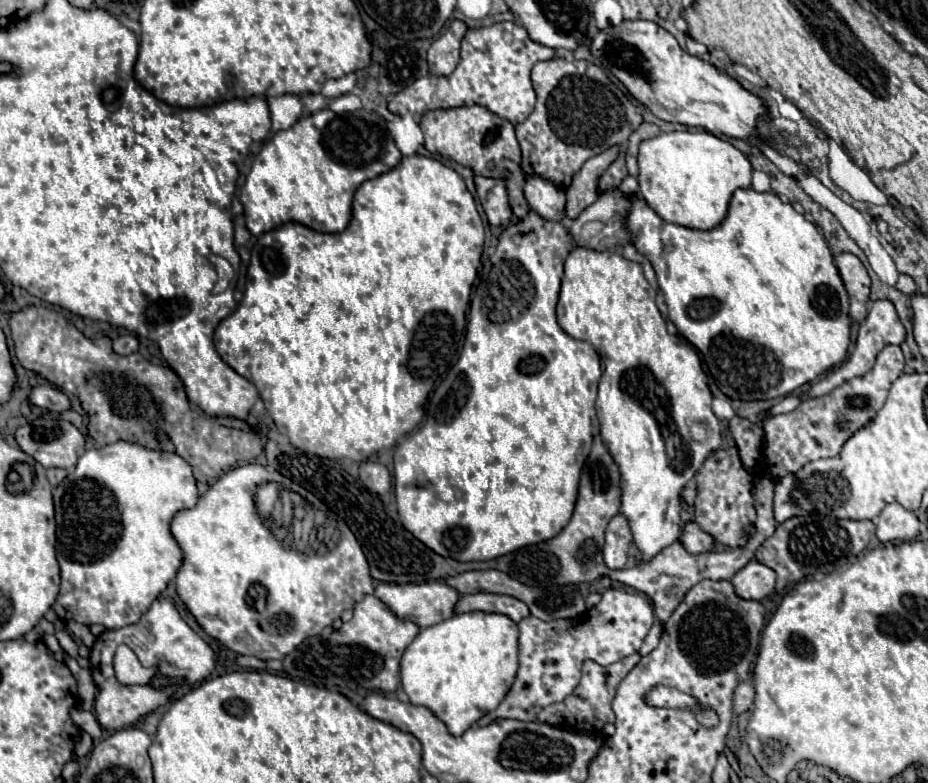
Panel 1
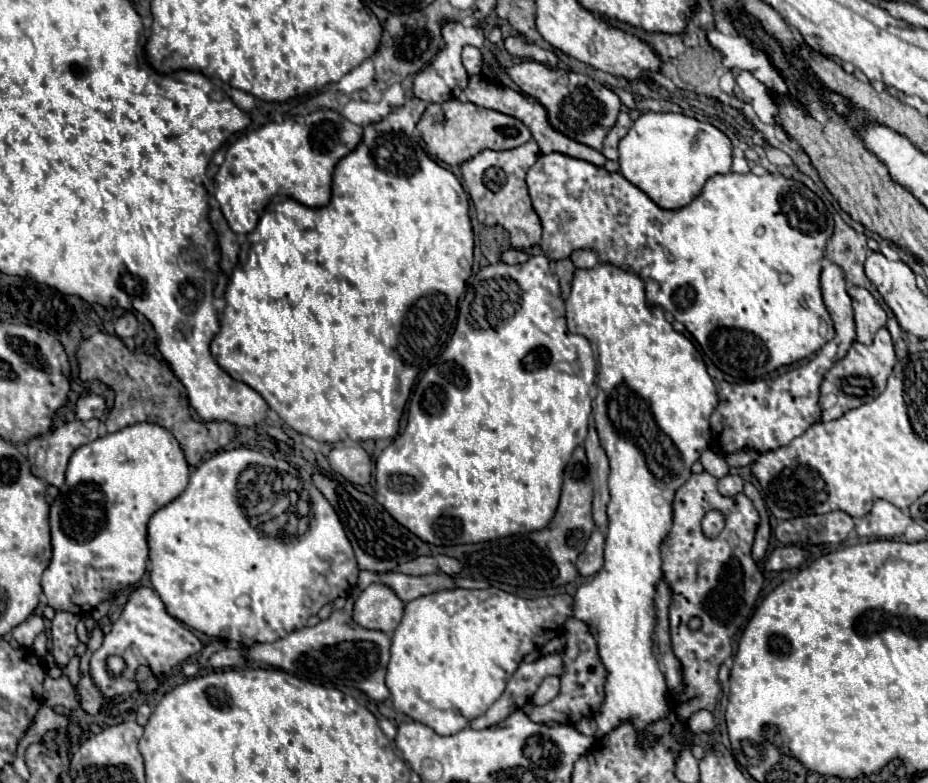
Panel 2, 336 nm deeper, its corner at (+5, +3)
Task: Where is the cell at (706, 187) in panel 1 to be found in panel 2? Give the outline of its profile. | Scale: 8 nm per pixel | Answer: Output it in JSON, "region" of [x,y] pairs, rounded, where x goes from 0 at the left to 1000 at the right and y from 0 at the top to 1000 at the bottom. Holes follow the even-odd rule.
{"region":[[[693,143],[667,179],[667,220],[719,268],[740,263],[768,222],[788,220],[788,179],[770,161],[727,143]]]}

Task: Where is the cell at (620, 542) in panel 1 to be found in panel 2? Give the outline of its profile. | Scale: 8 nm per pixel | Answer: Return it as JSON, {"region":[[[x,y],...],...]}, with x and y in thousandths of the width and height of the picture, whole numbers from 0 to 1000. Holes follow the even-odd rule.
{"region":[[[641,674],[630,702],[624,708],[620,723],[624,736],[639,736],[648,728],[650,723],[650,695],[652,695],[652,685]]]}

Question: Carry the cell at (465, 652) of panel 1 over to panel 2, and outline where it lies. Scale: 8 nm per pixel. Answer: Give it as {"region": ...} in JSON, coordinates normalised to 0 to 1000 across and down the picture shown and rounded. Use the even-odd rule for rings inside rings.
{"region":[[[484,751],[458,759],[436,771],[434,789],[426,802],[421,820],[421,843],[417,851],[417,879],[423,902],[445,920],[467,930],[471,937],[490,937],[510,917],[516,917],[542,886],[546,868],[553,863],[564,838],[587,825],[607,807],[607,797],[617,787],[617,761],[598,759],[585,764],[559,764],[540,751],[501,754]]]}

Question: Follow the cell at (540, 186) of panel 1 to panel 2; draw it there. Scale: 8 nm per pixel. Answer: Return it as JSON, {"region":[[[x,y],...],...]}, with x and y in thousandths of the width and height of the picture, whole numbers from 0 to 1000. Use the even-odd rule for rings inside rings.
{"region":[[[594,194],[594,197],[583,197],[581,204],[570,215],[568,238],[570,238],[572,255],[574,255],[574,266],[581,273],[583,286],[585,286],[583,319],[587,322],[587,327],[592,332],[609,332],[620,319],[630,317],[630,319],[639,319],[648,335],[663,337],[665,342],[671,342],[678,347],[682,345],[695,360],[697,388],[702,388],[702,391],[706,388],[706,391],[712,391],[714,396],[723,398],[725,406],[730,411],[734,411],[745,424],[745,429],[753,437],[755,447],[768,460],[768,465],[773,465],[773,470],[777,470],[781,478],[790,480],[794,488],[818,485],[820,480],[824,480],[842,467],[865,460],[865,457],[878,452],[887,439],[891,439],[900,429],[900,419],[898,419],[895,404],[887,388],[885,368],[883,368],[885,332],[889,324],[889,314],[898,299],[898,276],[889,266],[887,255],[878,245],[874,245],[865,232],[859,232],[855,227],[846,227],[844,222],[822,222],[822,225],[814,225],[811,220],[770,222],[760,232],[755,248],[742,263],[732,266],[732,268],[714,268],[695,245],[691,245],[686,238],[682,238],[678,230],[673,230],[667,220],[654,220],[652,215],[645,215],[637,207],[615,202],[615,199],[609,199],[602,194]],[[842,347],[850,347],[855,352],[855,358],[850,363],[842,363],[839,360]]]}

